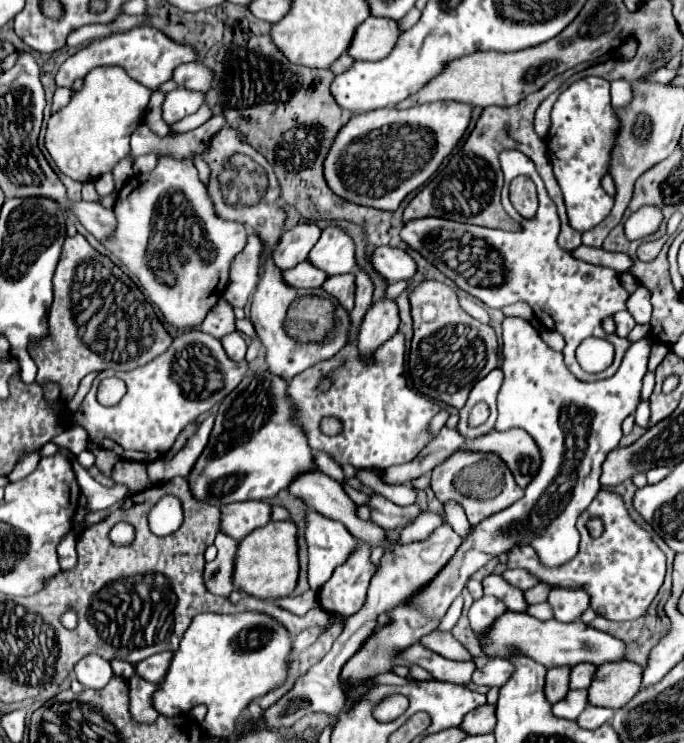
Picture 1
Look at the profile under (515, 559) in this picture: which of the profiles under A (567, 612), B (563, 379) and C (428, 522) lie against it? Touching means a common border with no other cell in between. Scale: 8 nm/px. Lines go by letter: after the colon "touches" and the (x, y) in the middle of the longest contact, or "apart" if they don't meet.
A: touches (576, 588)
B: touches (579, 540)
C: apart

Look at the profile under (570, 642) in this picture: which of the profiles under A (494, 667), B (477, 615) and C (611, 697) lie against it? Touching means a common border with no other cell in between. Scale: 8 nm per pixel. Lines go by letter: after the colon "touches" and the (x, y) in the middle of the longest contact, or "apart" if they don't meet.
A: touches (497, 656)
B: touches (492, 624)
C: touches (611, 661)

